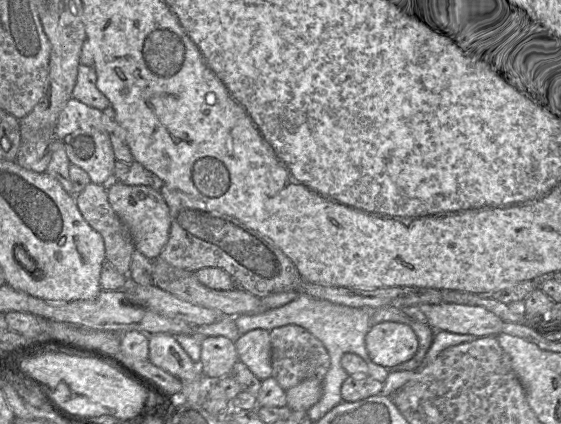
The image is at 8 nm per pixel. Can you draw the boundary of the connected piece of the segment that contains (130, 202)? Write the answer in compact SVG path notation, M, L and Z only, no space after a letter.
M118 181L108 189L108 200L128 229L135 250L151 260L158 258L167 244L171 226L169 208L160 191L150 186L126 185Z

